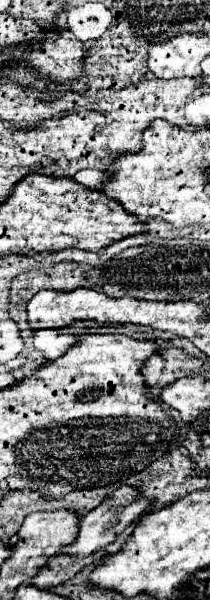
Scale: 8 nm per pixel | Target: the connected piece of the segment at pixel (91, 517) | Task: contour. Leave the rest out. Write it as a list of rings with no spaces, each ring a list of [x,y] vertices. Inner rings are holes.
[[[119,486],[103,504],[99,504],[95,510],[87,512],[85,516],[79,518],[79,534],[77,538],[67,544],[61,552],[67,556],[75,556],[75,558],[85,558],[101,548],[105,548],[109,542],[115,540],[115,536],[125,530],[127,524],[131,524],[135,518],[139,518],[139,514],[143,514],[149,508],[149,500],[139,498],[139,492],[131,486]]]

